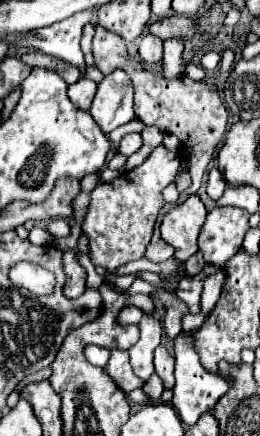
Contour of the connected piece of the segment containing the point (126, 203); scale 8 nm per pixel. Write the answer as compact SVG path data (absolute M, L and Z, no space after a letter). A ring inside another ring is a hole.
M162 144L152 150L146 162L112 182L98 184L90 192L90 204L86 216L82 220L82 230L90 238L90 260L96 266L106 268L108 272L116 272L120 266L144 258L146 246L152 238L152 228L156 222L158 206L164 204L162 188L168 186L180 166L178 152L168 152Z

